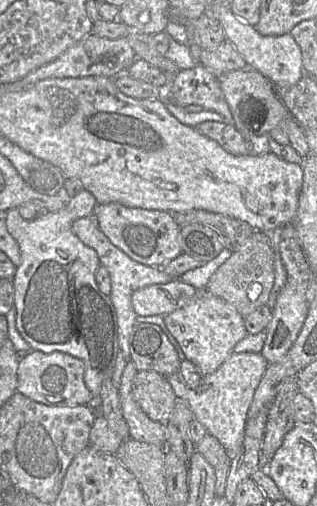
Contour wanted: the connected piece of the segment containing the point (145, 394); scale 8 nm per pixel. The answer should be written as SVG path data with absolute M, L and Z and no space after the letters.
M138 371L132 384L135 401L153 421L166 423L176 402L165 376L155 371Z

